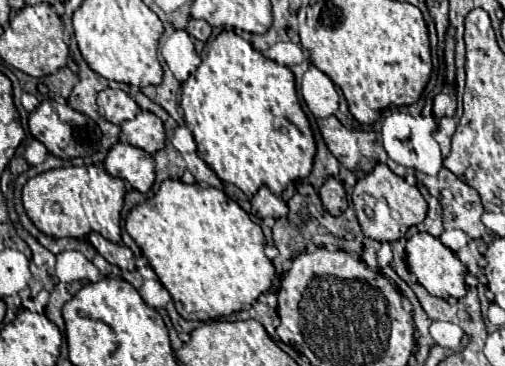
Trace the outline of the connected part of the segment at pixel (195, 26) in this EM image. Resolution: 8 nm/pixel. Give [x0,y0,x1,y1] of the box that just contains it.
[186,19,212,41]

